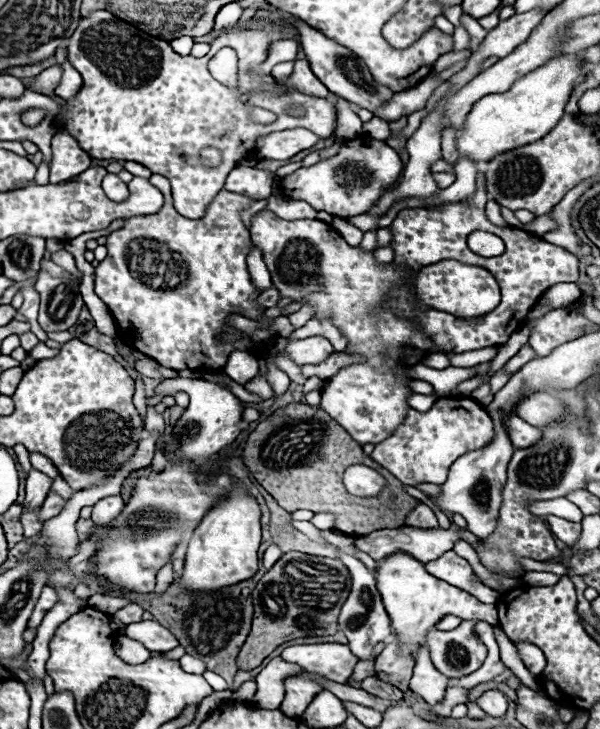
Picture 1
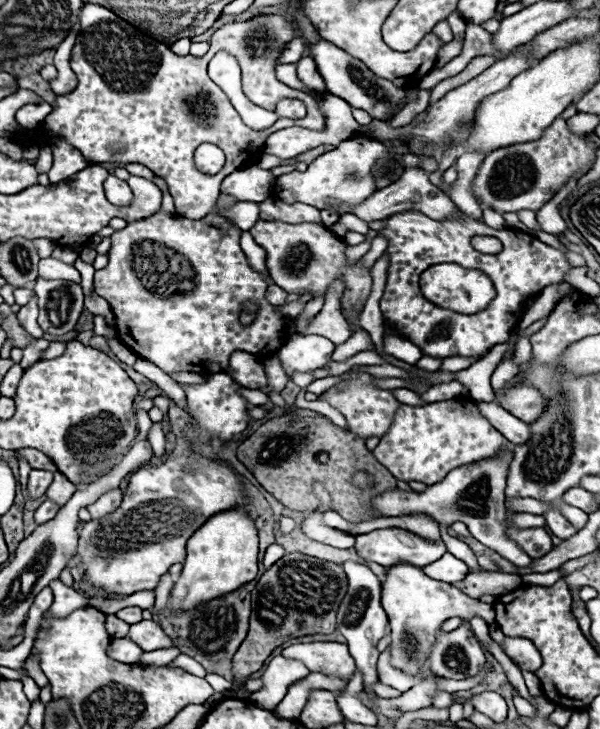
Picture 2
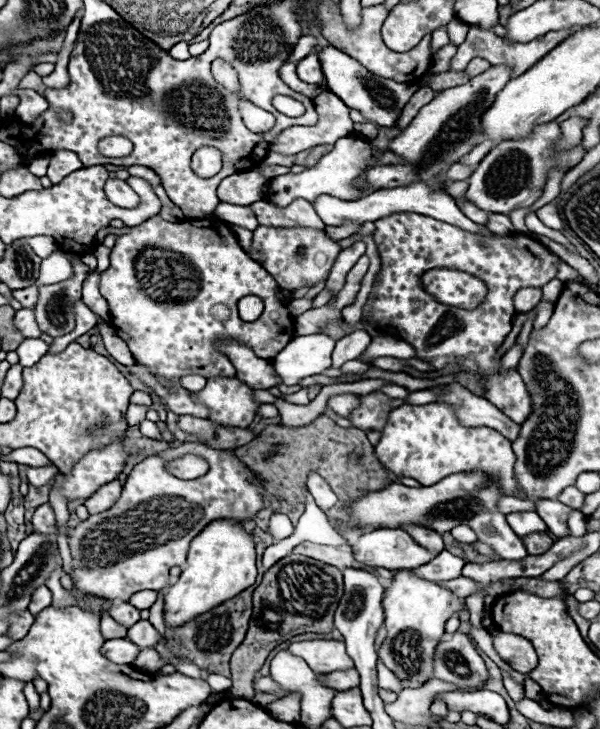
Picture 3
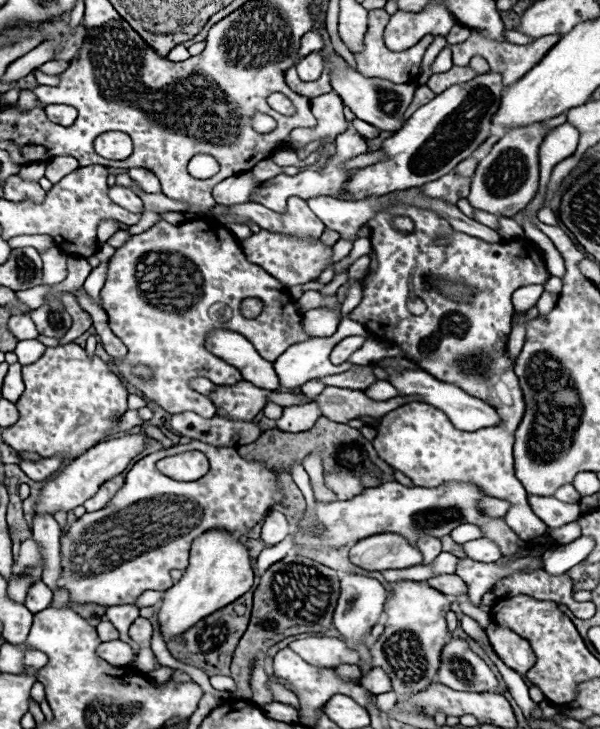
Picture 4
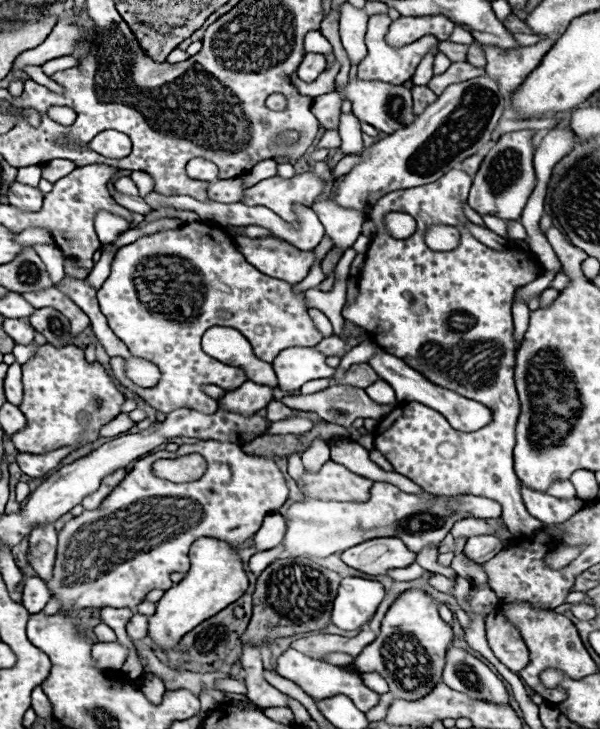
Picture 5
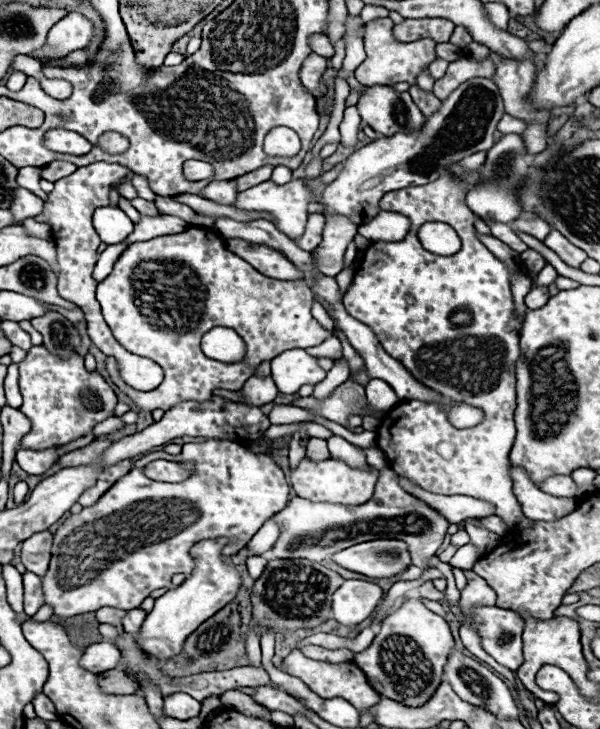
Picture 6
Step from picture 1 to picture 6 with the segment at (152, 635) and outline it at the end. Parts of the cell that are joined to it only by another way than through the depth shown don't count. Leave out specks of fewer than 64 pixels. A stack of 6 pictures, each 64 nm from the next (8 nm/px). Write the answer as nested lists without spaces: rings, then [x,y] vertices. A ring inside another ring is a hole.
[[[134,608],[134,610],[128,610],[126,616],[122,618],[122,626],[124,626],[124,632],[130,632],[130,634],[136,634],[142,626],[146,618],[146,612],[142,608]]]

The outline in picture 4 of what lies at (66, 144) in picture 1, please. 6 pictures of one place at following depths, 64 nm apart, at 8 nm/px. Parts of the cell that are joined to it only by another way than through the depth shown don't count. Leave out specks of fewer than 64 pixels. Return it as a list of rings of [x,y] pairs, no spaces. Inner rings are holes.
[[[62,156],[62,158],[52,158],[47,162],[45,177],[52,183],[60,182],[66,174],[78,168],[78,162],[72,156]]]

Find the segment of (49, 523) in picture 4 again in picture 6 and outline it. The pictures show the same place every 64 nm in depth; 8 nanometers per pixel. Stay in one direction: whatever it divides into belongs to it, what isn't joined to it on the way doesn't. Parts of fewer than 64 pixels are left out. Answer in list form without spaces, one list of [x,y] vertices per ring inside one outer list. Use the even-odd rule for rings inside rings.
[[[48,530],[32,534],[26,542],[22,542],[22,564],[26,566],[26,570],[42,576],[48,570],[50,546],[52,546],[52,534]]]

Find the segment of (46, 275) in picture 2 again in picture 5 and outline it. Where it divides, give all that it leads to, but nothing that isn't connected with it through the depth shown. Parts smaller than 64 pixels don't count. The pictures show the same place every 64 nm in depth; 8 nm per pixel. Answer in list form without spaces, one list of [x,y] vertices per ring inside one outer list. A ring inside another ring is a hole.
[[[34,244],[30,246],[32,250],[36,250],[36,254],[42,258],[42,262],[46,264],[50,278],[54,284],[58,284],[64,276],[64,268],[62,268],[62,254],[54,244]]]

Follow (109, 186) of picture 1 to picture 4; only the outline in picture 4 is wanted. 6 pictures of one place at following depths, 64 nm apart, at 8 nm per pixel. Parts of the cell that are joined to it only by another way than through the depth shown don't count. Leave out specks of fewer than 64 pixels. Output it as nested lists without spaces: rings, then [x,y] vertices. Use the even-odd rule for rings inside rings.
[[[110,186],[108,196],[112,198],[112,202],[116,202],[118,206],[122,206],[122,208],[126,208],[130,212],[142,212],[142,200],[134,192],[130,192],[128,188]]]

